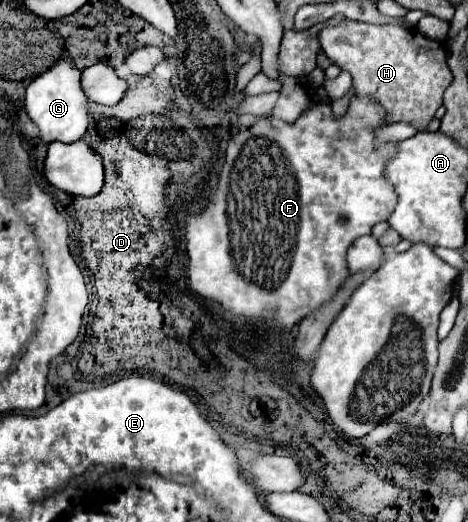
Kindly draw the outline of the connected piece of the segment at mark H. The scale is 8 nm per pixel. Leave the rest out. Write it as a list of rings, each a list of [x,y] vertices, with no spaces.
[[[342,20],[338,24],[326,24],[318,34],[318,42],[334,64],[352,74],[356,94],[370,94],[386,108],[388,122],[410,122],[418,130],[424,130],[434,118],[434,112],[442,106],[442,94],[452,82],[452,72],[446,64],[446,46],[442,42],[422,36],[416,30],[408,30],[396,24],[380,26],[356,20]]]

